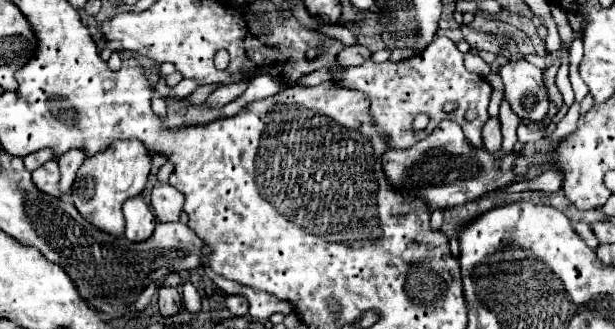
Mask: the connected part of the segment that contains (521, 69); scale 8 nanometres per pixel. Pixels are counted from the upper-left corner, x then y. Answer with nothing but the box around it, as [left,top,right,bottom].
[499,59,549,121]

